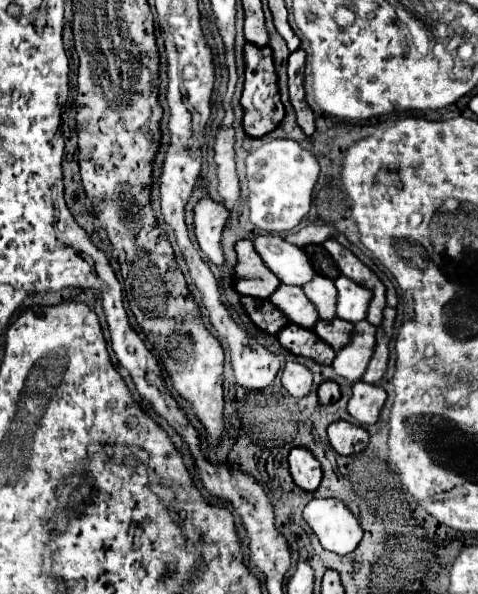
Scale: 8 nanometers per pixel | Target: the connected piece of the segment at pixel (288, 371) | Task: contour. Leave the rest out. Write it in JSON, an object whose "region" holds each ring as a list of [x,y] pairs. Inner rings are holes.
{"region":[[[289,361],[283,369],[283,375],[281,375],[281,381],[283,381],[283,387],[293,395],[293,397],[305,397],[311,389],[311,383],[313,383],[313,375],[307,367],[299,365],[299,363],[293,363]]]}

